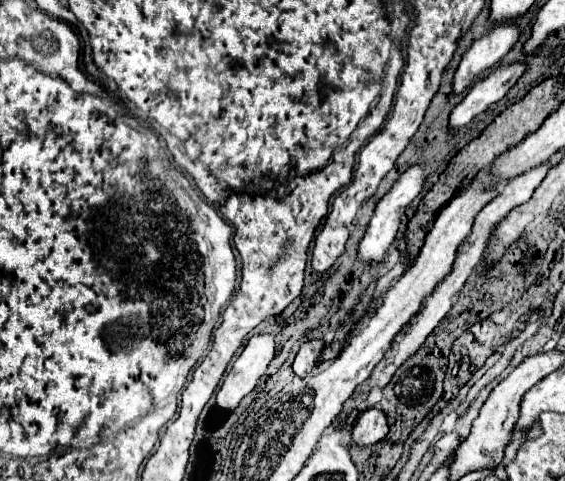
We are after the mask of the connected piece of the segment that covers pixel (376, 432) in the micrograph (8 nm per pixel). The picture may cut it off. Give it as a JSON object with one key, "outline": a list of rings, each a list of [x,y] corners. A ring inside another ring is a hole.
{"outline":[[[379,408],[363,410],[353,424],[353,442],[359,446],[371,446],[383,440],[389,432],[387,418]]]}

